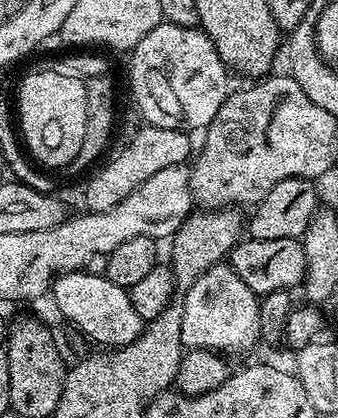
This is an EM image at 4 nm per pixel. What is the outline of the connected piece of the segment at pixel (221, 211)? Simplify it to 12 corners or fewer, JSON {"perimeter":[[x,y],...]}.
{"perimeter":[[236,207],[197,210],[171,237],[168,263],[190,288],[247,228]]}

